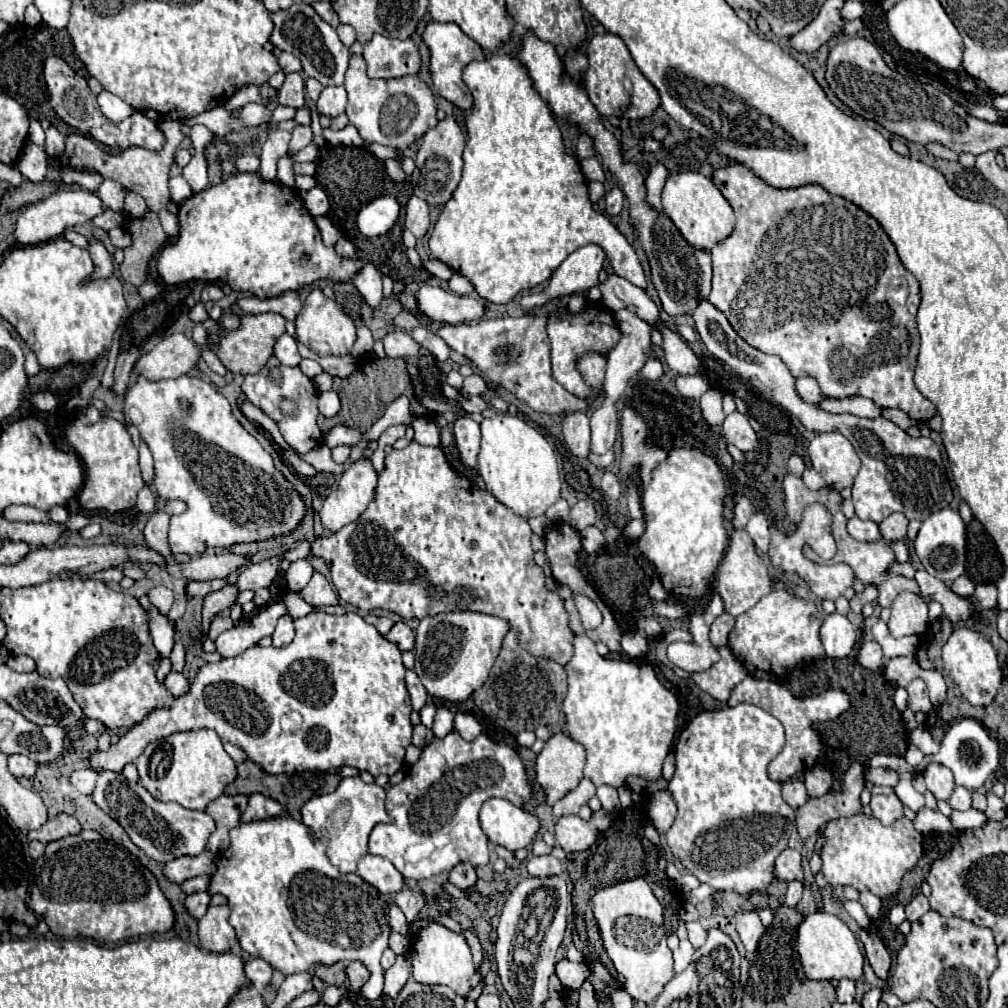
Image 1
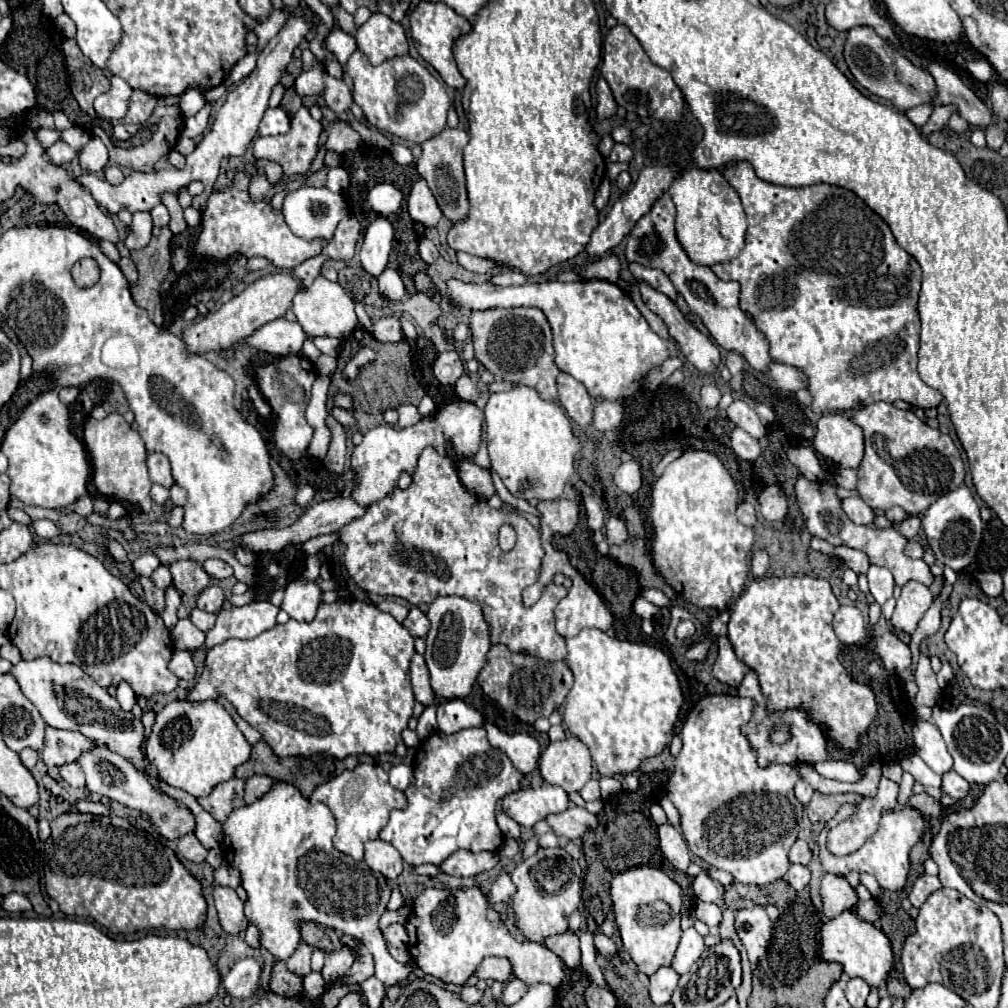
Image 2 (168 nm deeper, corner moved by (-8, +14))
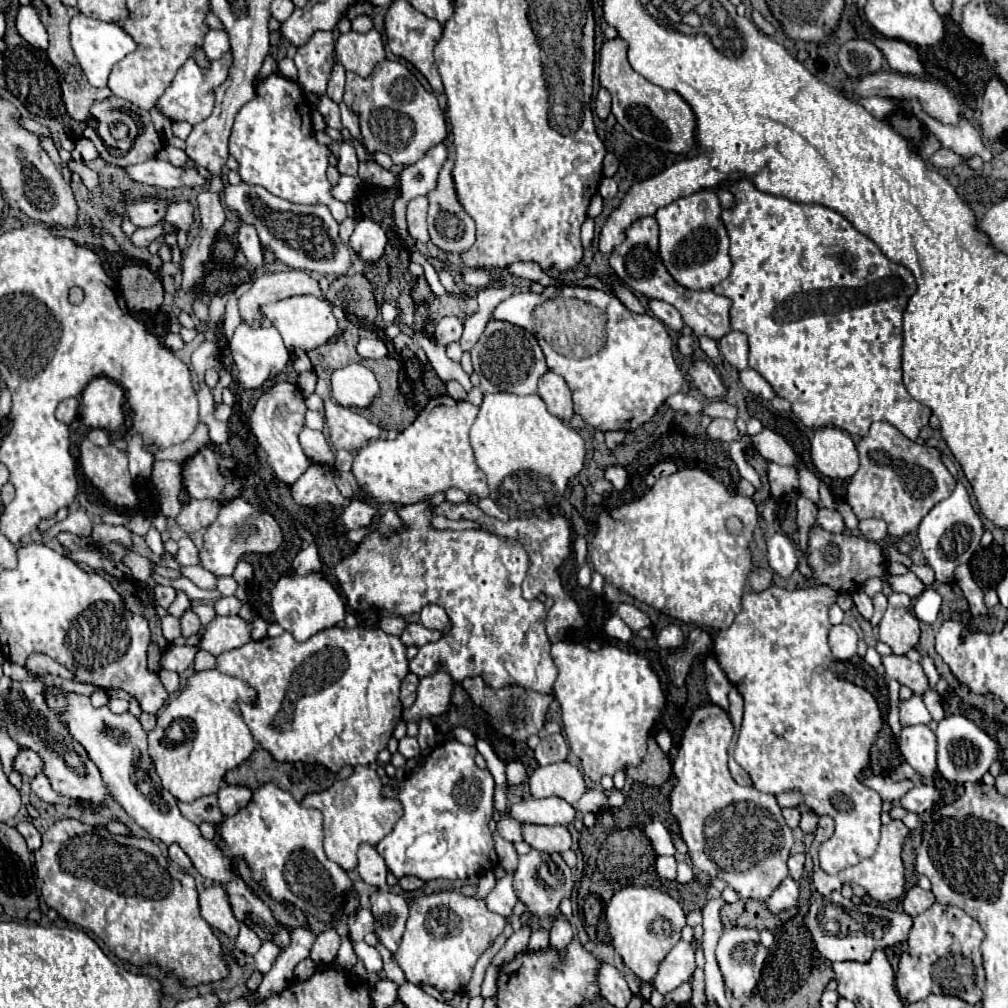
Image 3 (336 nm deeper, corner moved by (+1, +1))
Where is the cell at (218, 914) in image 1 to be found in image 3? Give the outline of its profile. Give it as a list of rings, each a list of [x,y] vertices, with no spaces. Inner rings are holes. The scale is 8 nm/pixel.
[[[214,883],[212,887],[204,889],[200,893],[200,911],[202,917],[210,923],[210,927],[226,933],[228,937],[236,937],[240,923],[236,921],[230,901],[228,901],[228,893],[224,891],[222,885]]]

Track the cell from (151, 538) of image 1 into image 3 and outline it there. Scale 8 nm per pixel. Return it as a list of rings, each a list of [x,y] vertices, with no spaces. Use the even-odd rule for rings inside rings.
[[[194,499],[188,505],[182,507],[180,515],[176,517],[178,525],[186,533],[194,533],[200,529],[206,529],[212,525],[212,521],[218,517],[220,511],[220,501],[210,501],[210,499]]]

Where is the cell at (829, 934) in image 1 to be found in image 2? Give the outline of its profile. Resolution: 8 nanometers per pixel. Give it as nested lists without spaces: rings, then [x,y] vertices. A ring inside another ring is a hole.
[[[849,910],[823,922],[821,952],[823,952],[825,962],[839,962],[851,978],[861,976],[869,986],[875,986],[875,988],[879,988],[885,982],[887,972],[893,966],[893,952],[891,952],[891,944],[889,944],[887,936],[873,924],[859,920]]]

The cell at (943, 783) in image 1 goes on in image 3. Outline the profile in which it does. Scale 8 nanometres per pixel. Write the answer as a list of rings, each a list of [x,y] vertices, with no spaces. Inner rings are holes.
[[[912,725],[902,729],[900,751],[904,759],[926,779],[936,771],[936,735],[928,725]]]

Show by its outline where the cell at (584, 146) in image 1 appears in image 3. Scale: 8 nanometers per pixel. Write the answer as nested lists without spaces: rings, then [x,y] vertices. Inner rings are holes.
[[[600,87],[596,95],[596,115],[600,119],[606,119],[610,115],[610,93],[604,87]]]

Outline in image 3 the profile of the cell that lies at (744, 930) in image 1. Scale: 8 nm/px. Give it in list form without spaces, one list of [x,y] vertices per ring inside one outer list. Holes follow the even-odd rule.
[[[736,927],[736,929],[726,929],[724,935],[718,941],[716,947],[716,959],[726,983],[726,989],[730,989],[730,993],[736,999],[748,999],[762,975],[762,967],[764,961],[768,957],[768,951],[764,949],[764,945],[760,943],[758,931],[756,929],[744,929],[744,927]]]

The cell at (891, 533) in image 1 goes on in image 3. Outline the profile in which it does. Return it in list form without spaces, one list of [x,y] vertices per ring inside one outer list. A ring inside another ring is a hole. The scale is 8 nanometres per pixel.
[[[862,519],[860,523],[858,523],[858,531],[866,537],[866,539],[870,539],[870,541],[882,541],[882,539],[886,539],[886,523],[882,521],[882,519]]]

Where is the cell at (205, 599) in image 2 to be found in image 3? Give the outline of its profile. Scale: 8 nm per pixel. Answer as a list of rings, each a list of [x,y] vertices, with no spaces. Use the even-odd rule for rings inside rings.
[[[186,611],[186,613],[180,617],[180,627],[182,627],[182,637],[196,635],[198,629],[200,629],[200,619],[198,619],[198,615],[192,613],[192,611]]]

